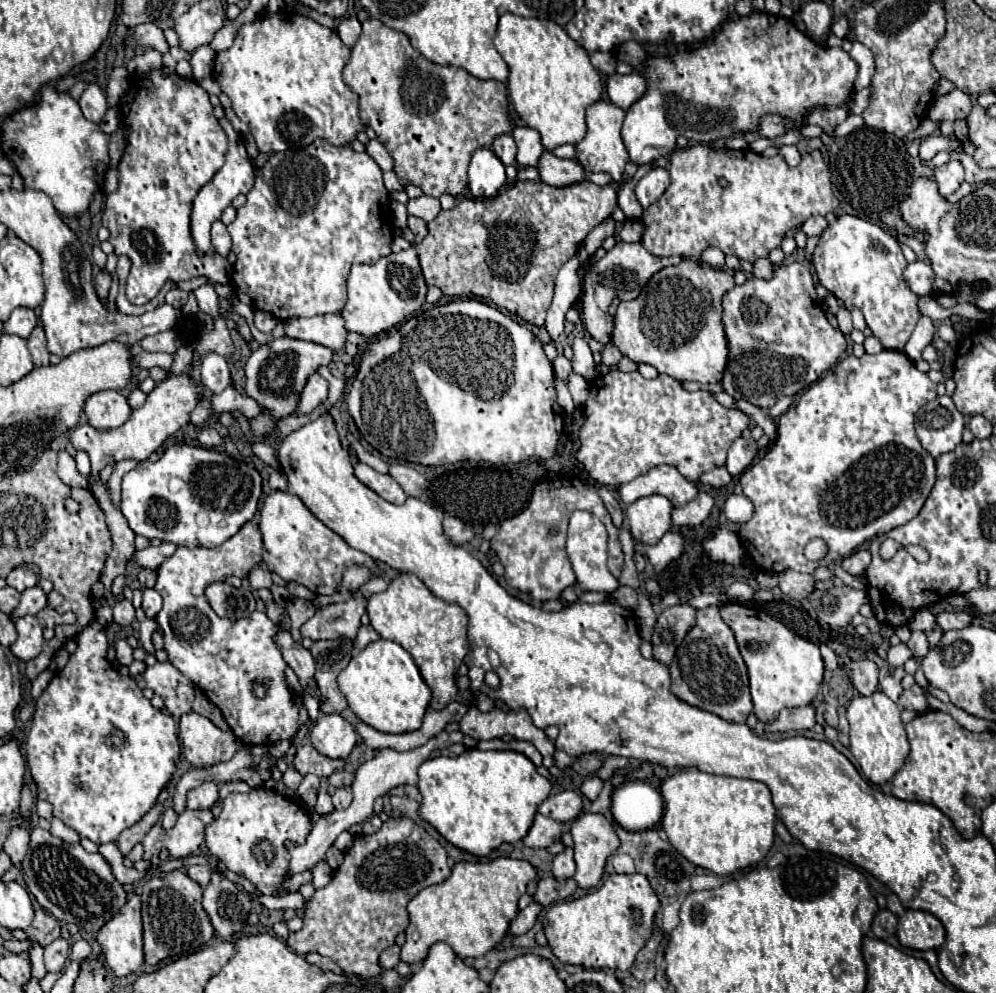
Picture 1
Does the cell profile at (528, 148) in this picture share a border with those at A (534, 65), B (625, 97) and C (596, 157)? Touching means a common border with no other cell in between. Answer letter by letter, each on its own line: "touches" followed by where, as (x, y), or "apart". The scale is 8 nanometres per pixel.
A: touches (539, 135)
B: apart
C: apart

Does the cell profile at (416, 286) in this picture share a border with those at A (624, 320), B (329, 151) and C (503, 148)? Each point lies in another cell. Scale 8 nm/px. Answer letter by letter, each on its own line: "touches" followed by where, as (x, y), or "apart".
A: apart
B: touches (349, 272)
C: apart

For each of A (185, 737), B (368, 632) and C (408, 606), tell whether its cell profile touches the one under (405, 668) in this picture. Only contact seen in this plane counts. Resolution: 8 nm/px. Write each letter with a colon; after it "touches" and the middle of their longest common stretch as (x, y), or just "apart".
A: apart
B: touches (368, 643)
C: touches (415, 665)

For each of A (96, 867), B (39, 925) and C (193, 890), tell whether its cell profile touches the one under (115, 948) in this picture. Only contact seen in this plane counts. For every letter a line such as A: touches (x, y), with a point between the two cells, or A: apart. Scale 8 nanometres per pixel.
A: touches (114, 915)
B: apart
C: touches (142, 928)

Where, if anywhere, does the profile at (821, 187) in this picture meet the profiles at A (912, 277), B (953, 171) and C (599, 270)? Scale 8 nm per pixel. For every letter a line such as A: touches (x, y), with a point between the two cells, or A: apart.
A: apart
B: apart
C: touches (657, 255)

